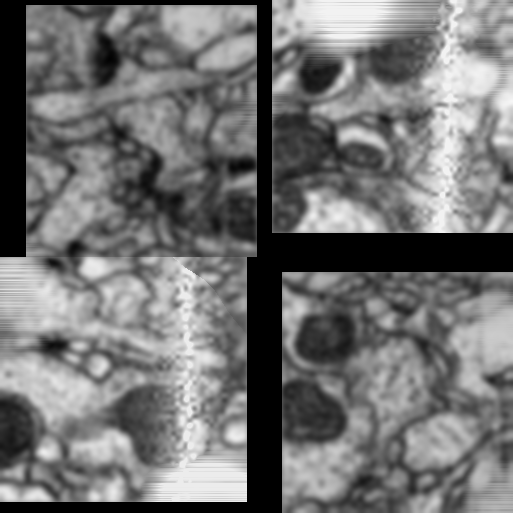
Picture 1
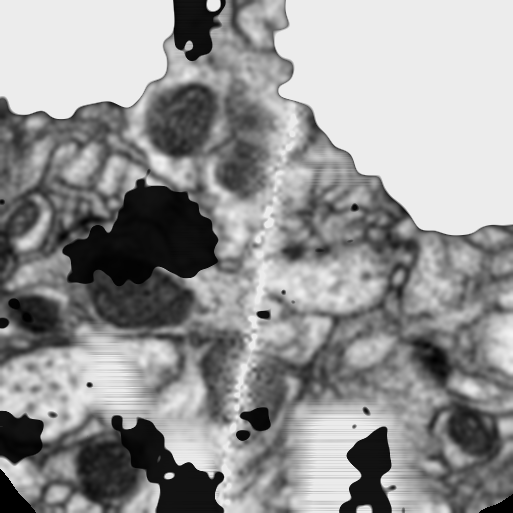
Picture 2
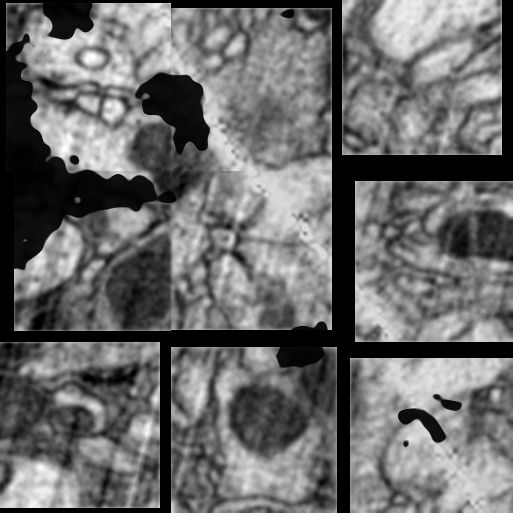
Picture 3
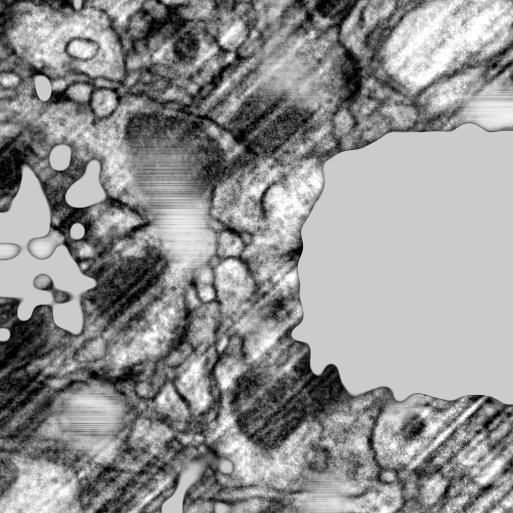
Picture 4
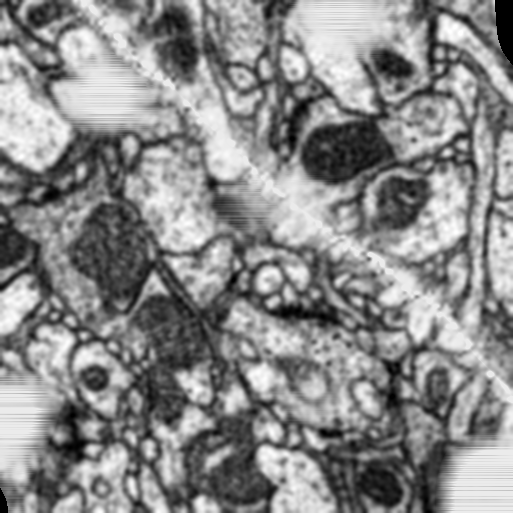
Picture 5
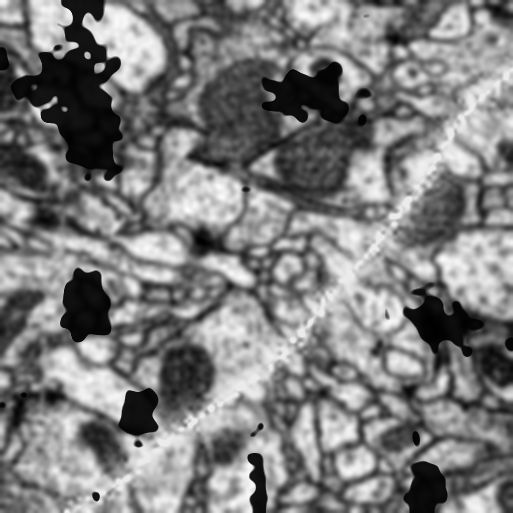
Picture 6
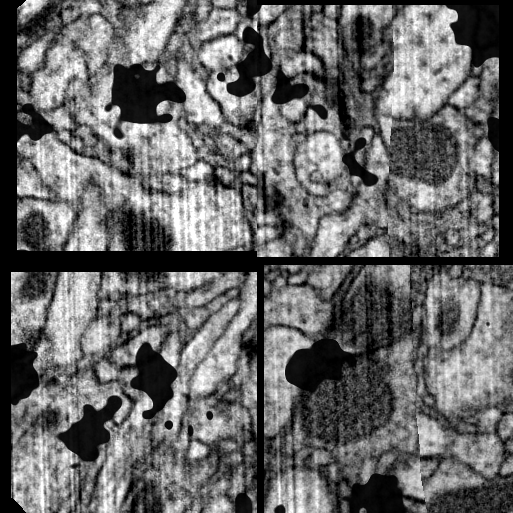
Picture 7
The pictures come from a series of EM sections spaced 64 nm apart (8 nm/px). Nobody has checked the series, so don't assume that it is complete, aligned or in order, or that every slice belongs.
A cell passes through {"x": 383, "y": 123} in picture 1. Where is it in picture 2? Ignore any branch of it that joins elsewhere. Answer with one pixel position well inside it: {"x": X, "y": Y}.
{"x": 43, "y": 250}

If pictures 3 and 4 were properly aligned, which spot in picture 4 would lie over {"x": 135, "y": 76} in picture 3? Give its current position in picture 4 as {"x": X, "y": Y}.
{"x": 124, "y": 67}

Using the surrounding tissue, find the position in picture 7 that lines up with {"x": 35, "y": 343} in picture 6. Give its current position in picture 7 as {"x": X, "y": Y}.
{"x": 58, "y": 389}

